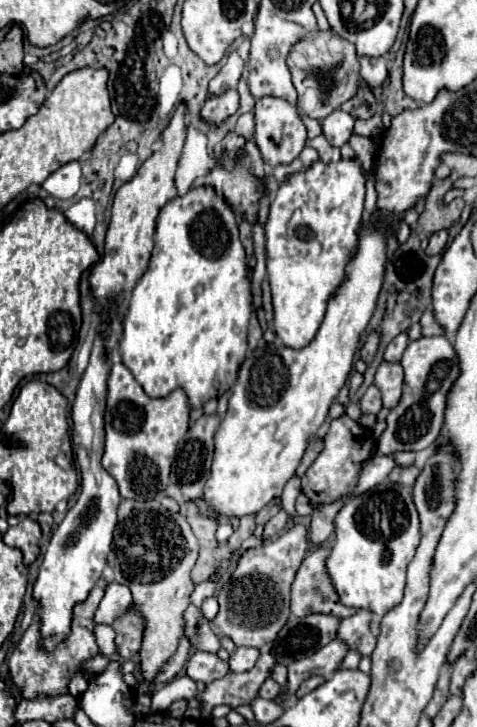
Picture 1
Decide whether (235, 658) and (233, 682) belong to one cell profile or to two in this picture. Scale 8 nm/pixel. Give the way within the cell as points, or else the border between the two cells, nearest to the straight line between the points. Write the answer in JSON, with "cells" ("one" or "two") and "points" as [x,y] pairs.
{"cells":"two","points":[[229,671],[234,673],[249,671],[256,665],[256,661],[260,658],[262,651]]}

